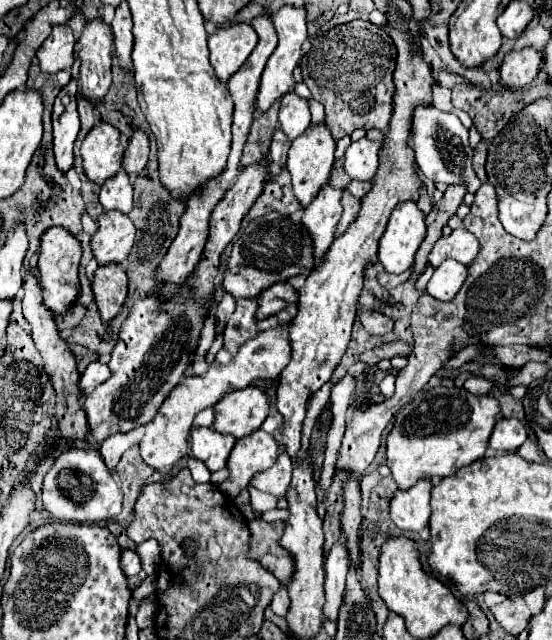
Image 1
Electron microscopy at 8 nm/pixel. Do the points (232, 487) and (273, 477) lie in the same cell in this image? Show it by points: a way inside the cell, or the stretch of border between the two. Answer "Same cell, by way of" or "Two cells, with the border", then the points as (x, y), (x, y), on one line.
Two cells, with the border (248, 488), (249, 481), (257, 473), (265, 472), (266, 470), (268, 470), (268, 468), (271, 468), (276, 463), (279, 454)

